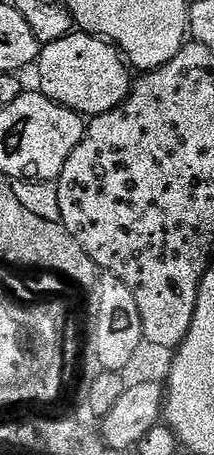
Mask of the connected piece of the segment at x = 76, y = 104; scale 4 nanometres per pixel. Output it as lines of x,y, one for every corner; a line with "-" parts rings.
71,33
59,41
51,41
44,44
41,53
37,57
35,72
41,94
46,95
51,101
79,113
83,117
102,115
111,109
115,109
129,95
131,86
130,68
120,51
112,43
98,39
96,35
86,35
84,33

